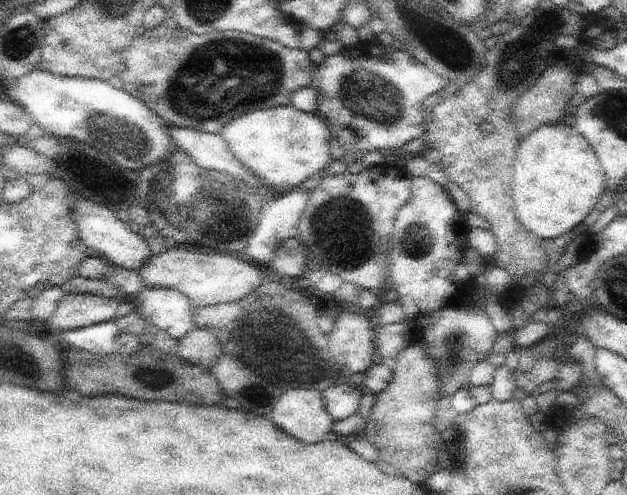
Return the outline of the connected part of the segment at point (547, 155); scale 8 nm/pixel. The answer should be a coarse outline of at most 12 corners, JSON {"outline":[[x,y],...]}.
{"outline":[[528,135],[510,197],[536,239],[576,229],[606,193],[586,139]]}

